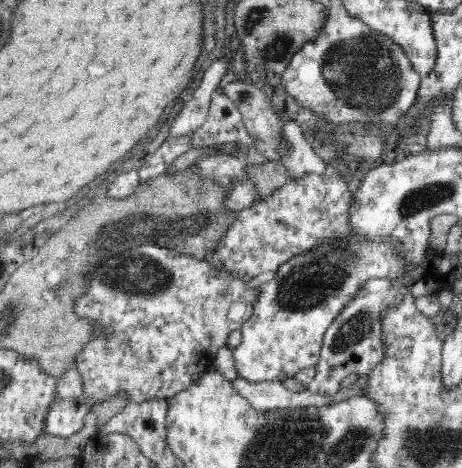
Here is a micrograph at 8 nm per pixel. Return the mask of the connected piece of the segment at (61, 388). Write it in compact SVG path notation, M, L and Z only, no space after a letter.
M69 369L54 378L54 392L42 417L43 433L52 437L71 437L83 427L86 414L78 373Z

